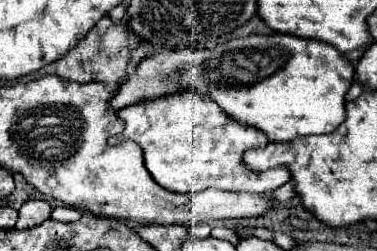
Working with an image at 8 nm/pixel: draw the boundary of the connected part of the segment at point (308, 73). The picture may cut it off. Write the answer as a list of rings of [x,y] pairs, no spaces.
[[[281,33],[249,35],[241,39],[231,39],[223,45],[217,45],[215,49],[173,49],[147,55],[137,63],[133,73],[123,77],[115,95],[109,101],[109,111],[117,113],[129,105],[193,89],[199,95],[215,101],[233,121],[263,131],[271,143],[289,143],[299,137],[323,135],[337,129],[337,125],[345,117],[345,93],[351,83],[353,67],[335,47],[329,47],[327,43],[297,39],[295,35]]]

